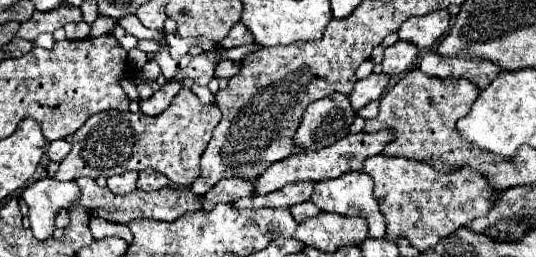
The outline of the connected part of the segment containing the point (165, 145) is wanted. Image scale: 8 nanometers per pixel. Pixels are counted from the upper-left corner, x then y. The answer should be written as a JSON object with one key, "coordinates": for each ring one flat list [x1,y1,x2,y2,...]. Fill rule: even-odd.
{"coordinates":[[181,87,181,91,175,95,171,105,157,117,147,117,141,111,139,113,107,111,107,113,91,115,83,123,83,127,77,131,77,135,73,135,73,149,61,161,59,171,53,175,53,179,57,179,57,181,71,181,77,177,97,179,97,177,111,177,111,175,125,173,125,171,143,171,147,167,153,167,155,171,169,177,175,185,189,187,197,179,199,159,201,159,201,155,203,155,203,151,211,139,211,133,219,121,221,121,219,107,215,103,209,103,209,105,201,103,197,99,197,95,187,87]]}

